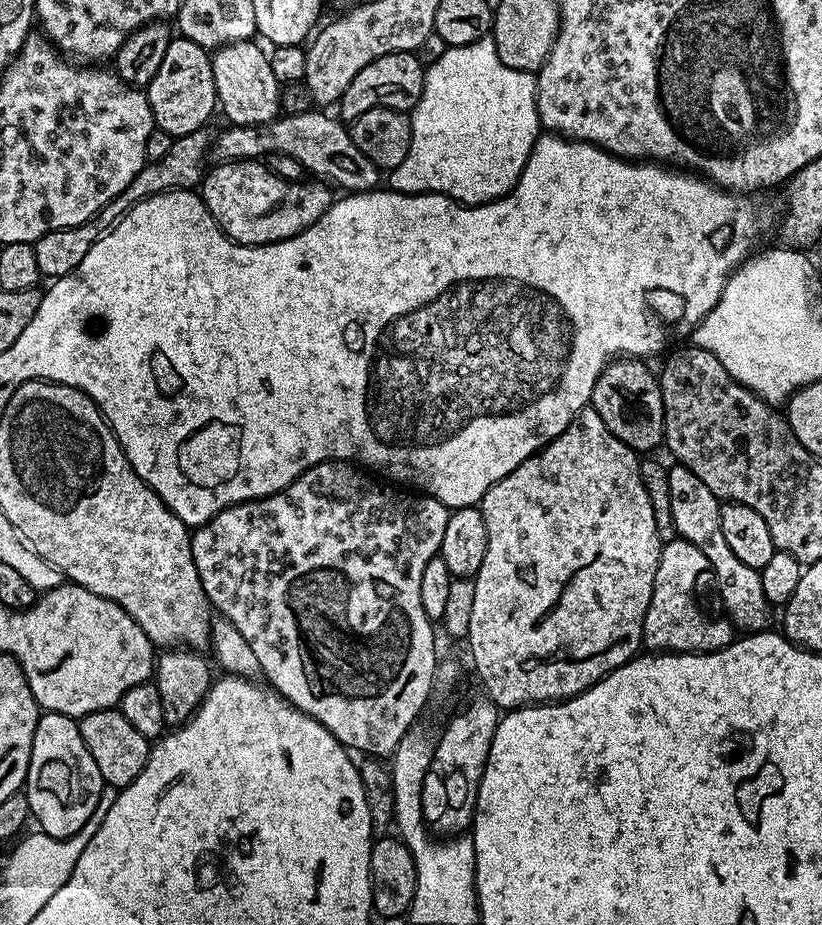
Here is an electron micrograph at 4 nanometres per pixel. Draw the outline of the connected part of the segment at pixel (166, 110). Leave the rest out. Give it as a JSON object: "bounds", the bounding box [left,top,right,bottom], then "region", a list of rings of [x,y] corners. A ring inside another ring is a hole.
{"bounds":[146,38,218,138],"region":[[[173,38],[170,46],[166,46],[166,54],[162,57],[162,66],[158,66],[158,74],[154,74],[146,91],[152,111],[152,123],[159,131],[175,138],[194,134],[194,130],[205,127],[212,111],[215,113],[218,108],[209,49],[198,46],[198,42]]]}

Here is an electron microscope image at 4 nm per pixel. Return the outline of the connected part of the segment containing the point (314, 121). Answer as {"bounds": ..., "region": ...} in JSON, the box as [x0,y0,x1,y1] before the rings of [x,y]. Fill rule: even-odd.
{"bounds":[211,110,381,194],"region":[[[311,110],[306,113],[290,115],[281,115],[275,120],[271,120],[268,124],[259,124],[258,126],[238,126],[237,124],[225,127],[225,132],[215,137],[212,141],[211,159],[216,162],[227,162],[229,160],[260,160],[272,155],[288,155],[294,158],[295,162],[300,162],[304,167],[305,173],[316,176],[317,181],[323,182],[333,189],[339,190],[344,194],[353,192],[370,192],[381,187],[380,176],[381,169],[374,166],[374,162],[370,162],[370,158],[366,158],[366,154],[362,154],[362,150],[358,150],[358,146],[354,146],[352,141],[352,133],[335,115],[327,116],[327,111]]]}

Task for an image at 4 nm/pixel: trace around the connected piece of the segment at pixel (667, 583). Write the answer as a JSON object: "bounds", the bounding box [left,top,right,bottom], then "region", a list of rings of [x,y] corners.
{"bounds":[643,538,734,652],"region":[[[673,538],[660,549],[658,558],[658,570],[654,578],[654,590],[650,598],[650,606],[646,610],[644,619],[643,647],[648,650],[659,650],[660,652],[717,652],[726,646],[730,646],[734,639],[734,629],[731,620],[720,616],[707,616],[700,609],[700,604],[696,601],[696,583],[700,580],[703,572],[709,571],[706,562],[706,554],[698,550],[690,542],[679,538]]]}

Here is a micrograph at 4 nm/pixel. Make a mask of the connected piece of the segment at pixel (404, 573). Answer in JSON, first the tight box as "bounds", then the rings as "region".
{"bounds":[192,460,450,758],"region":[[[324,460],[300,473],[293,484],[275,492],[273,496],[231,504],[229,508],[223,508],[213,520],[192,532],[192,553],[209,605],[215,611],[217,608],[220,611],[217,613],[229,620],[238,634],[250,642],[250,650],[254,650],[258,657],[263,679],[297,710],[326,726],[326,730],[330,730],[330,734],[334,734],[334,738],[338,738],[345,748],[353,753],[364,752],[360,754],[368,758],[388,758],[396,751],[398,742],[402,742],[406,733],[419,721],[416,719],[428,695],[434,692],[438,655],[436,636],[432,633],[433,621],[428,619],[426,610],[422,610],[422,573],[426,571],[426,562],[433,560],[440,551],[450,510],[432,496],[401,490],[391,483],[373,478],[367,471],[364,473],[359,470],[364,471],[352,462]]]}

